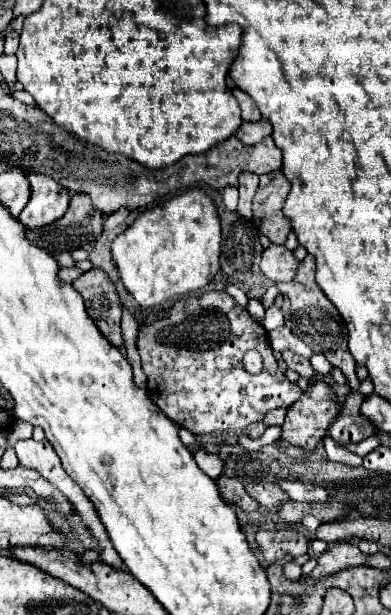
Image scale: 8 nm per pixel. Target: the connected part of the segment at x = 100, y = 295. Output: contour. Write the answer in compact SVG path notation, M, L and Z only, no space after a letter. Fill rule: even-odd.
M92 268L90 272L84 272L78 280L74 280L72 286L82 294L90 316L94 318L100 332L108 338L108 342L114 344L116 348L122 346L124 344L120 334L122 304L116 286L108 280L106 272L100 268Z

